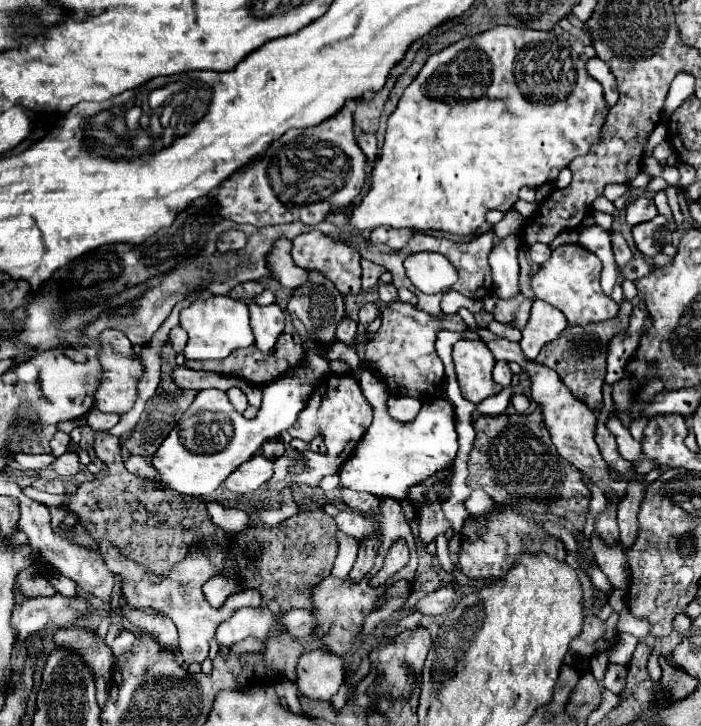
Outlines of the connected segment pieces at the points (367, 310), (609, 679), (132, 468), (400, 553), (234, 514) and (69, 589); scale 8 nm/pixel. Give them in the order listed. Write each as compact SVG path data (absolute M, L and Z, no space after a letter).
M366 303L362 309L360 309L360 321L358 321L358 333L360 335L366 335L366 327L378 317L378 311L376 311L376 305L374 303Z
M608 665L606 675L604 675L604 687L606 689L624 689L626 677L628 677L626 665Z
M130 455L130 457L124 461L124 465L126 465L126 469L128 469L130 473L134 473L134 475L140 475L140 477L158 481L158 471L156 471L150 463L146 463L146 459L140 457L140 455Z
M404 543L404 545L392 545L392 547L390 547L390 553L386 555L386 561L384 561L382 569L370 579L370 585L372 585L372 587L384 585L384 583L386 583L390 577L394 577L406 563L408 563L408 547L406 547L406 543Z
M206 501L206 507L208 507L208 513L210 513L214 525L222 527L230 535L236 535L248 527L248 513L244 513L240 509L226 507L218 501Z
M52 575L50 577L50 583L56 587L56 591L58 593L62 593L62 595L76 595L76 583L74 581L70 581L70 579L66 579L66 577L62 577L62 575Z

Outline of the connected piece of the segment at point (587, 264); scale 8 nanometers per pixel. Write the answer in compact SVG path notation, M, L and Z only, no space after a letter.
M560 245L552 251L552 257L540 265L532 275L532 289L538 299L554 305L564 313L568 325L588 325L596 321L606 321L618 315L618 305L608 299L600 289L602 263L594 253L582 245Z

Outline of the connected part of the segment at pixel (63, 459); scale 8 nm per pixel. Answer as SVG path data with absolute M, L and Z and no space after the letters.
M64 453L60 455L54 463L52 463L52 469L62 475L62 477L70 477L70 475L76 475L78 473L78 455L76 453Z

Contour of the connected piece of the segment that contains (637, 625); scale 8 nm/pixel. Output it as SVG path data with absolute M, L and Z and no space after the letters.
M622 617L618 621L618 633L630 633L630 635L642 639L650 633L650 621L640 619L640 617Z

